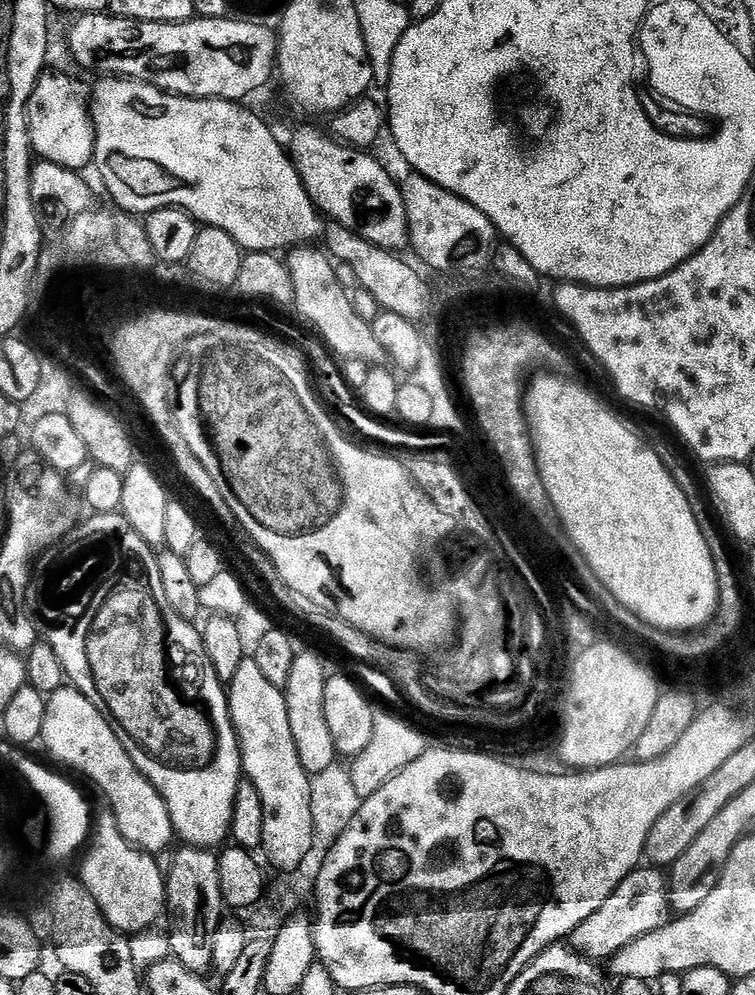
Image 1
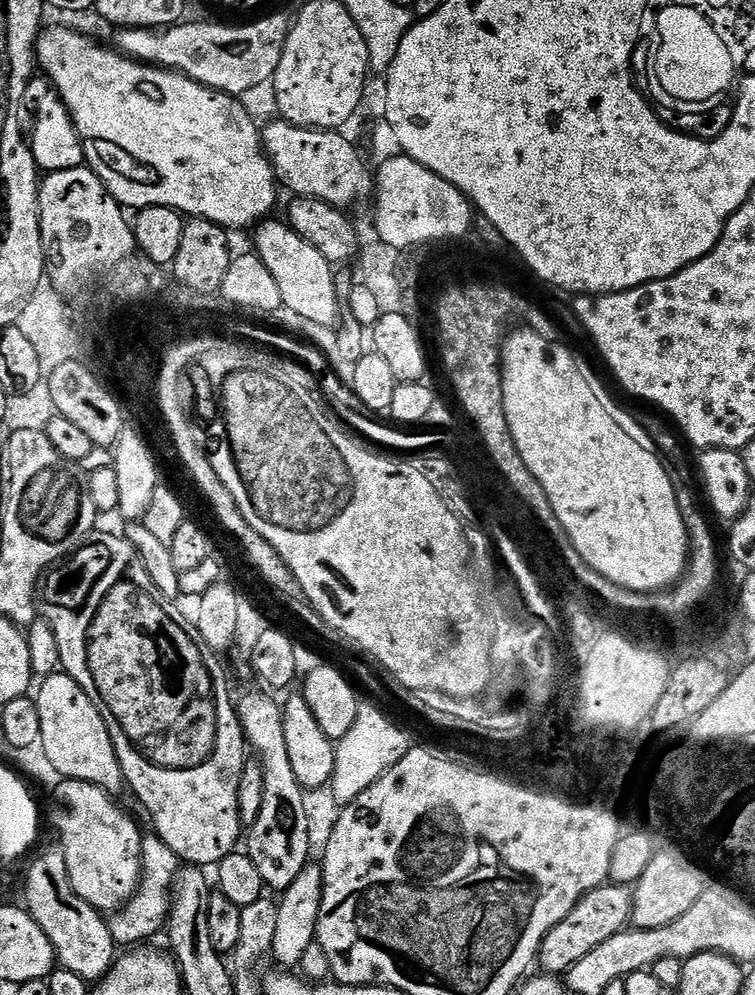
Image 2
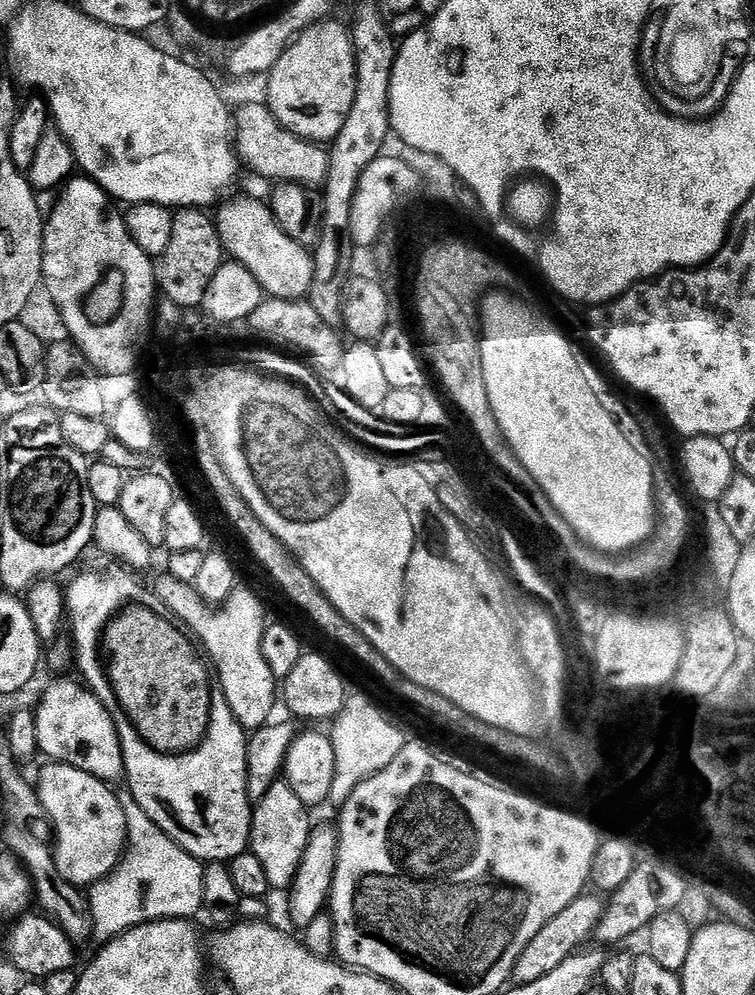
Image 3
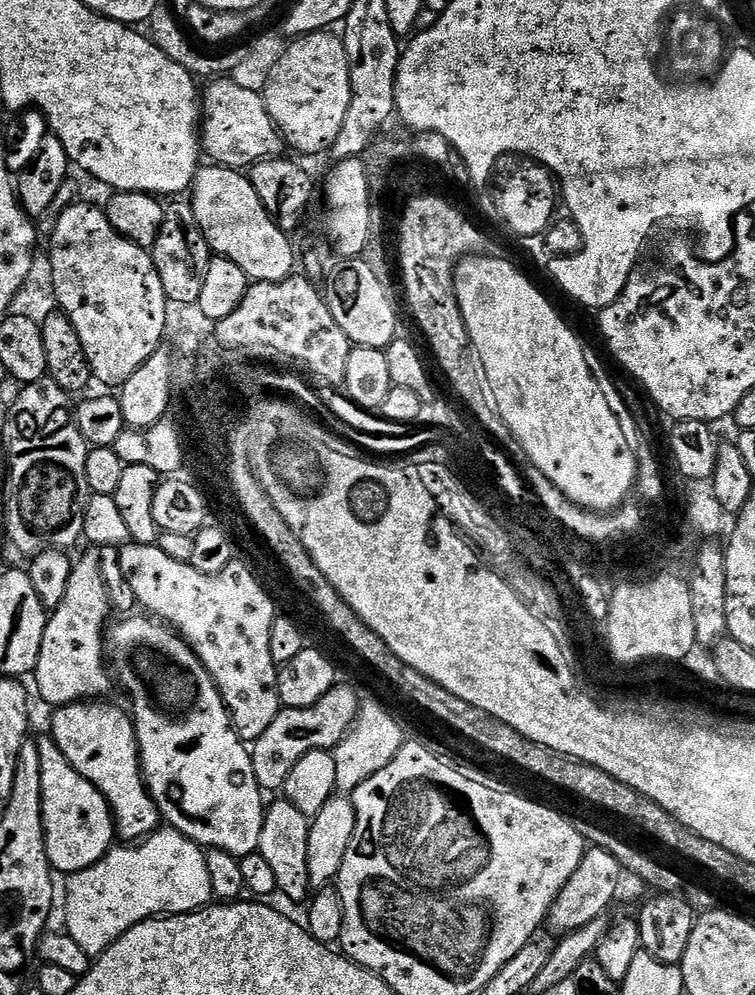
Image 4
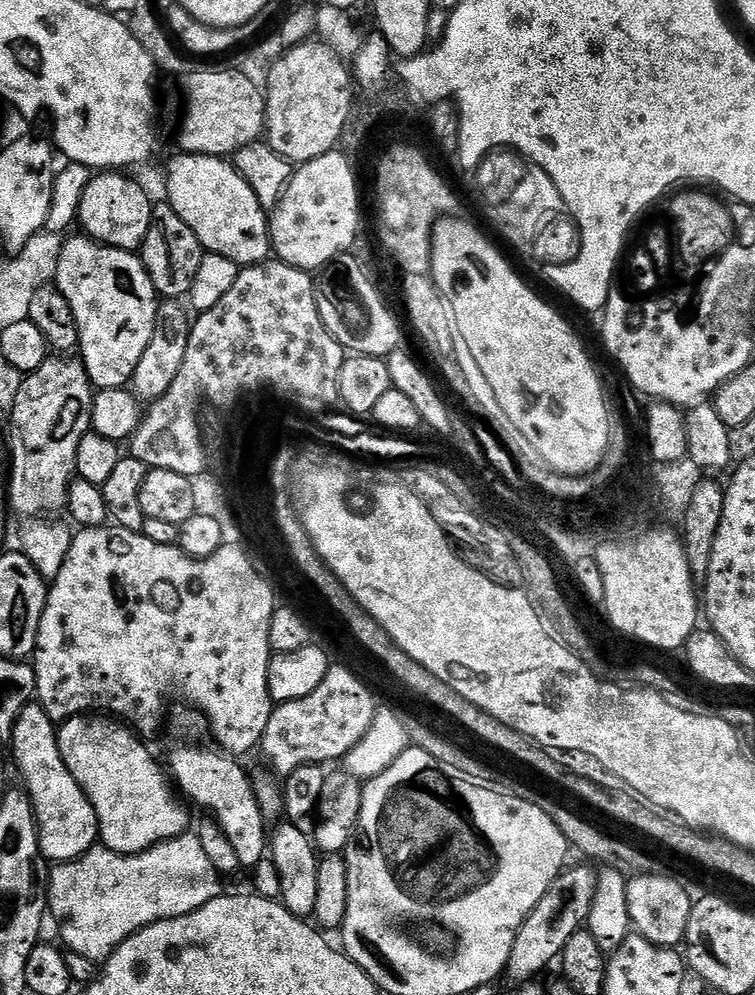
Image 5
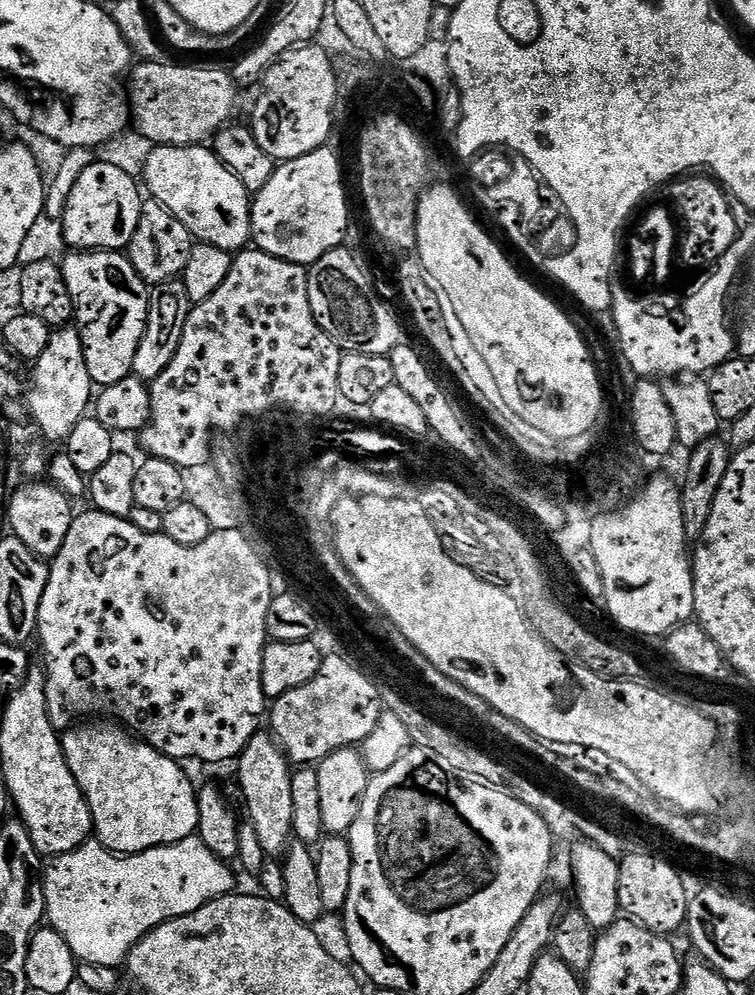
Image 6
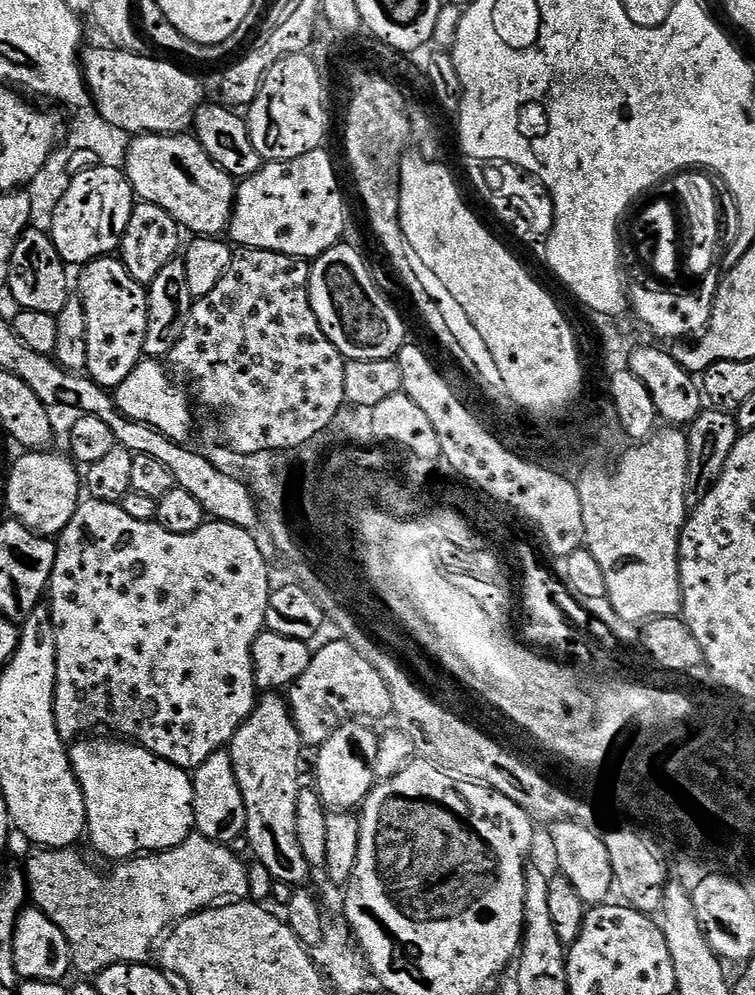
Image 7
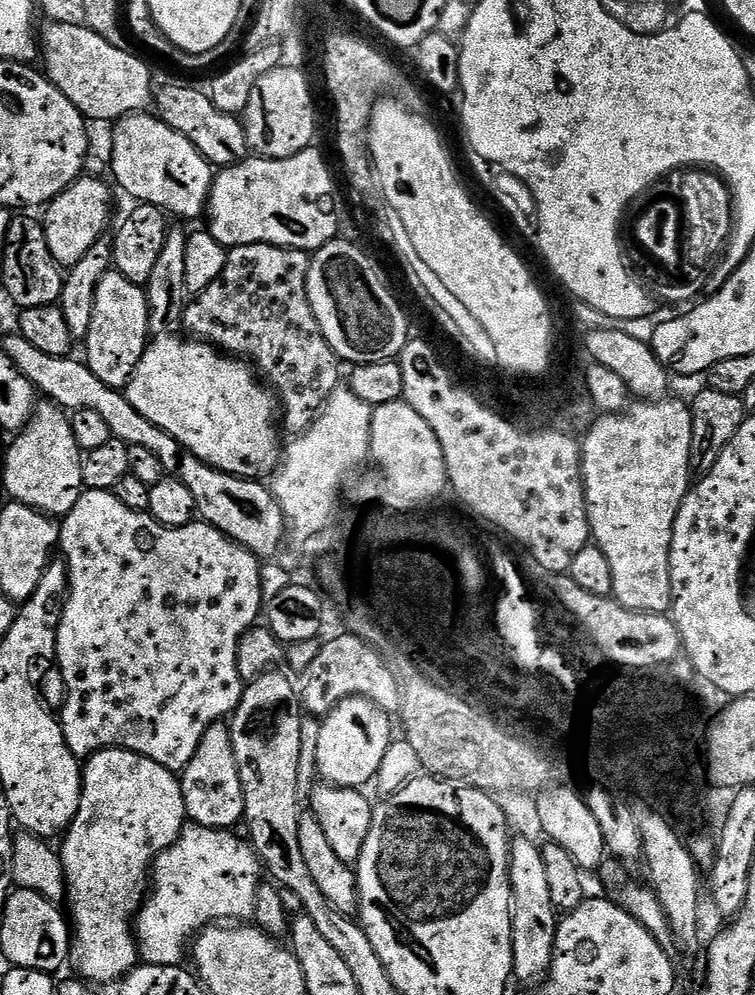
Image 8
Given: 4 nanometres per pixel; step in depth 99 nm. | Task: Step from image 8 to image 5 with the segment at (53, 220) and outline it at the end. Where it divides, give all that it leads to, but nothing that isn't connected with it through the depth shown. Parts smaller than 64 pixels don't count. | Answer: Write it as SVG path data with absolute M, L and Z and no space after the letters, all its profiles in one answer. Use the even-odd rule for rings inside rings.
M104 170L91 177L82 194L78 224L98 244L139 253L140 247L144 245L146 230L150 230L154 205L146 198L136 178L127 180L124 176L127 175L116 170Z

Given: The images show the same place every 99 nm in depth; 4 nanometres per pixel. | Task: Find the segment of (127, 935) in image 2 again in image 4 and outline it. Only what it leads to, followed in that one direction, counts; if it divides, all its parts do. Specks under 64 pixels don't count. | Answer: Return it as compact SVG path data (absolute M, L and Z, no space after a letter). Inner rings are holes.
M164 826L131 846L114 846L94 866L78 870L64 884L64 924L66 935L82 946L85 956L101 956L126 930L153 918L181 916L184 912L199 912L213 899L210 874L206 871L206 852L199 844Z

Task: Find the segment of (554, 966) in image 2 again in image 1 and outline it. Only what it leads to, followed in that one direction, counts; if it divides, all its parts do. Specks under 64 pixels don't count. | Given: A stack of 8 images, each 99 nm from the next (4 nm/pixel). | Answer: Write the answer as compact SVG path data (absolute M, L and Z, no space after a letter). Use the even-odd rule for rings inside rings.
M641 866L620 883L618 890L614 890L614 894L610 894L610 898L606 898L606 902L602 902L586 922L582 922L582 926L572 931L570 947L587 960L609 961L614 953L622 950L622 946L662 927L669 912L665 873L656 866Z

